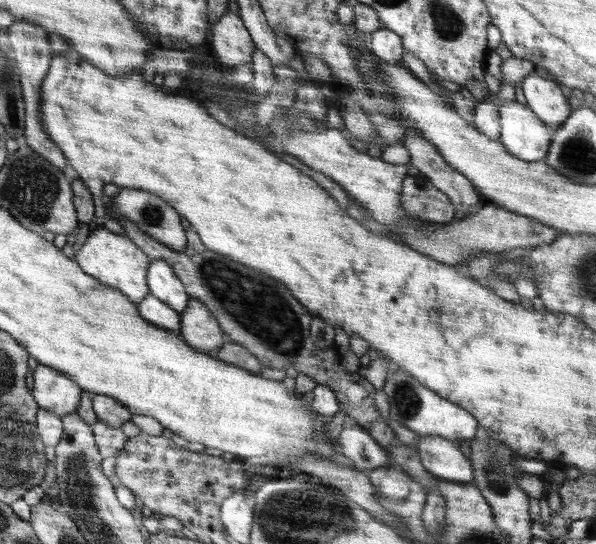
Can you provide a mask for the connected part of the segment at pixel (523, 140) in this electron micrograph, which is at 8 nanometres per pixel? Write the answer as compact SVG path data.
M506 101L499 106L499 141L519 159L544 160L552 140L552 129L534 114L528 105Z

